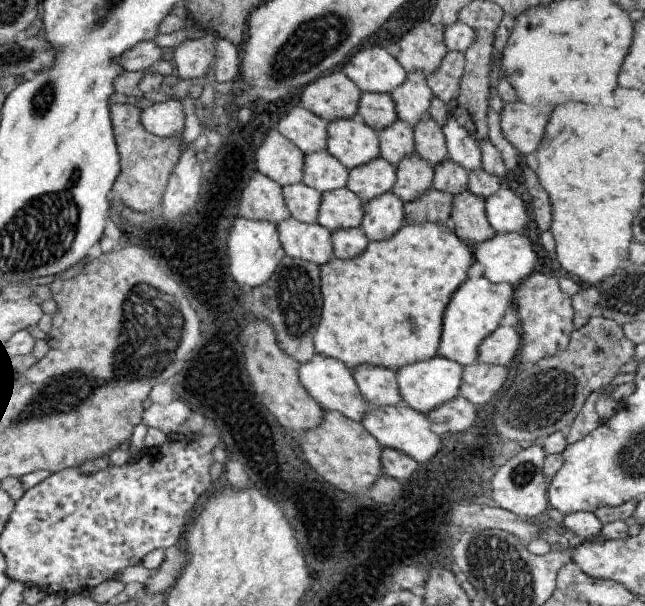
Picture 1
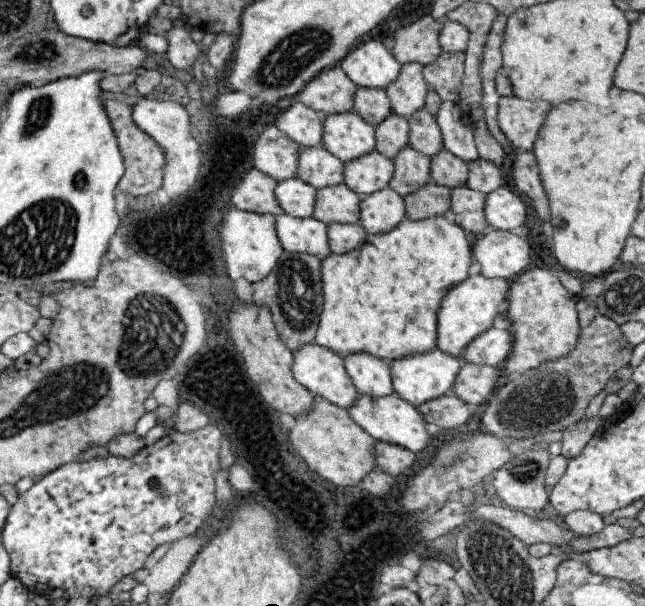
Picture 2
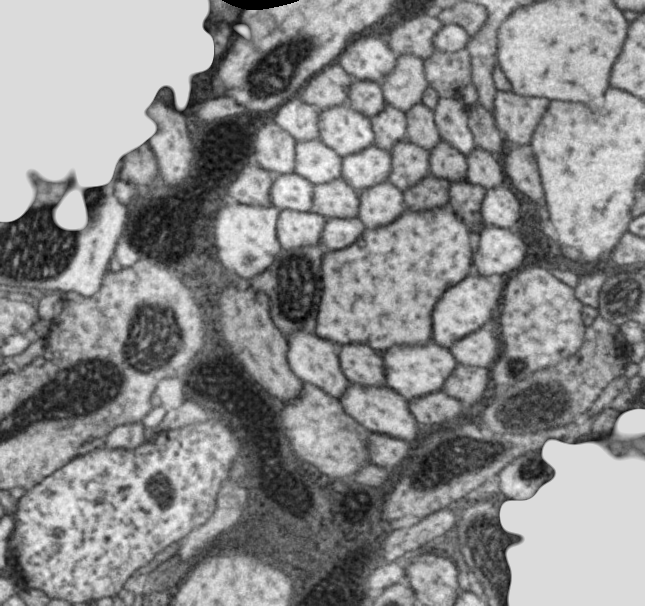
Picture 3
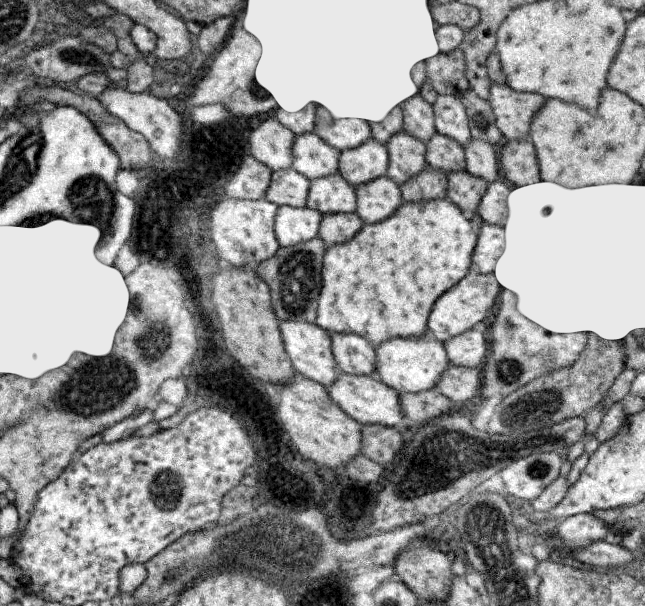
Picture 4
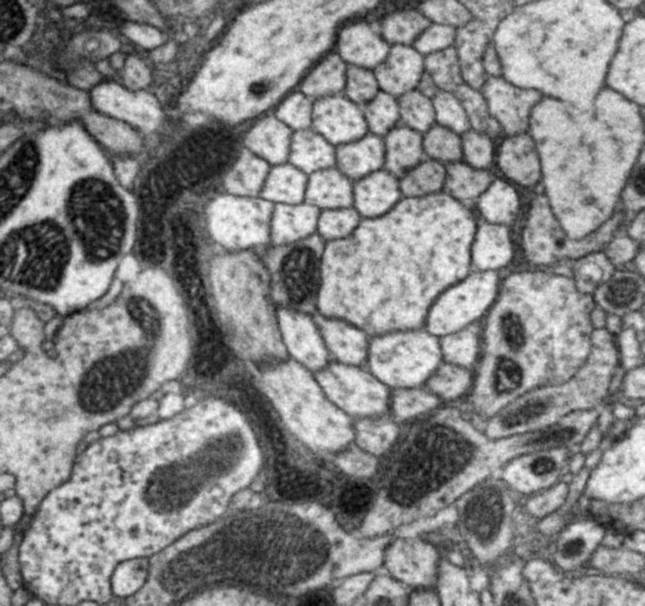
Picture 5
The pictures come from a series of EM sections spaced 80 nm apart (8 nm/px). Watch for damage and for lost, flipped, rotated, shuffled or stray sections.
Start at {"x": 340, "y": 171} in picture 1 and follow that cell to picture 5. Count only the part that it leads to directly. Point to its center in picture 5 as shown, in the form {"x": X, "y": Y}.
{"x": 308, "y": 152}

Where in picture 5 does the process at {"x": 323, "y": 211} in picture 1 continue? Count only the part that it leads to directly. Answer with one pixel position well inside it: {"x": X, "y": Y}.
{"x": 326, "y": 189}

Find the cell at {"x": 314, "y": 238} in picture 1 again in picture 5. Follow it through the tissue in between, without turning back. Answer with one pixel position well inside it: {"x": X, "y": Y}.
{"x": 289, "y": 224}

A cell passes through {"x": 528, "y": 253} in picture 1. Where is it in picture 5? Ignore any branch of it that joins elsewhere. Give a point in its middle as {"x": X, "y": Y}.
{"x": 492, "y": 248}

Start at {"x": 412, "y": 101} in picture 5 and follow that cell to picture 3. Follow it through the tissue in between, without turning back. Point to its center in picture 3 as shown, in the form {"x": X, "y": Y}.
{"x": 421, "y": 129}

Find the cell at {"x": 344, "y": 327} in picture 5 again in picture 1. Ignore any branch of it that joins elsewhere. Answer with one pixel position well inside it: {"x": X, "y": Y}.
{"x": 379, "y": 388}

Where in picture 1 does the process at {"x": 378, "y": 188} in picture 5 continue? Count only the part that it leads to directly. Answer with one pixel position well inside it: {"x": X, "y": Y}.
{"x": 381, "y": 218}

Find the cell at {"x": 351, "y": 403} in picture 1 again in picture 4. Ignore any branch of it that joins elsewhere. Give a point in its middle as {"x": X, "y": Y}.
{"x": 308, "y": 346}

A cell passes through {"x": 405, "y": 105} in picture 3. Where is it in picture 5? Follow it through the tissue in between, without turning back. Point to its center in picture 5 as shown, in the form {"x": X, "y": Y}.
{"x": 400, "y": 73}

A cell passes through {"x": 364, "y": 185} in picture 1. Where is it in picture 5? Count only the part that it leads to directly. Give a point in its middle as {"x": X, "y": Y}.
{"x": 356, "y": 159}

